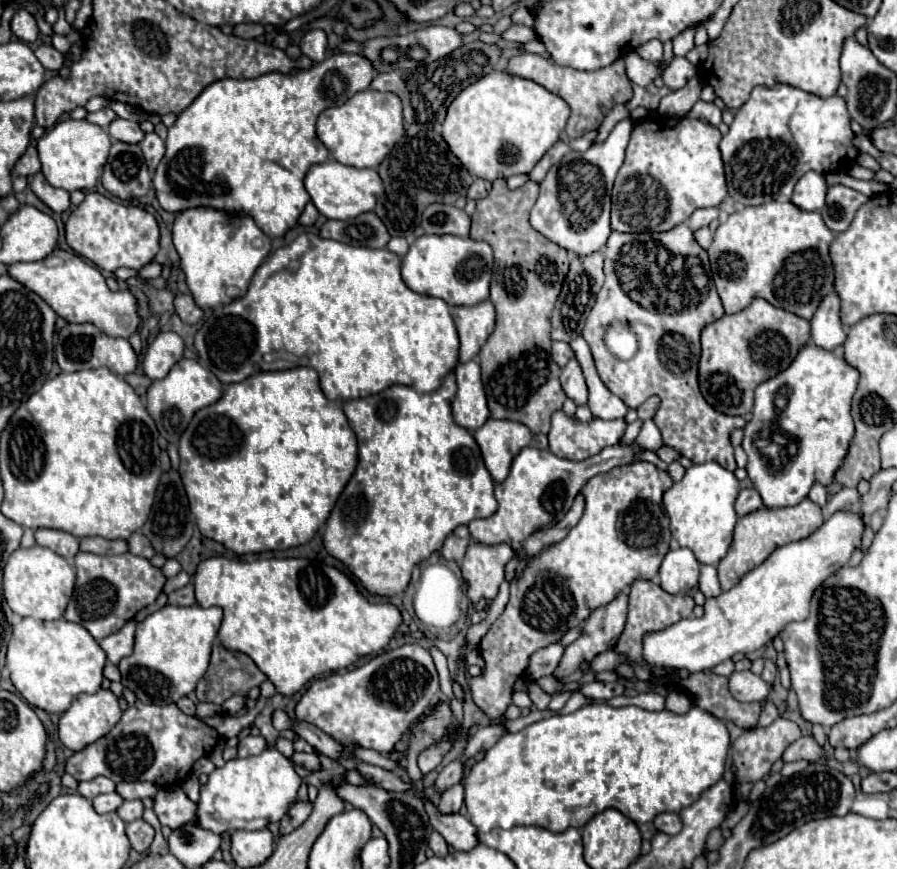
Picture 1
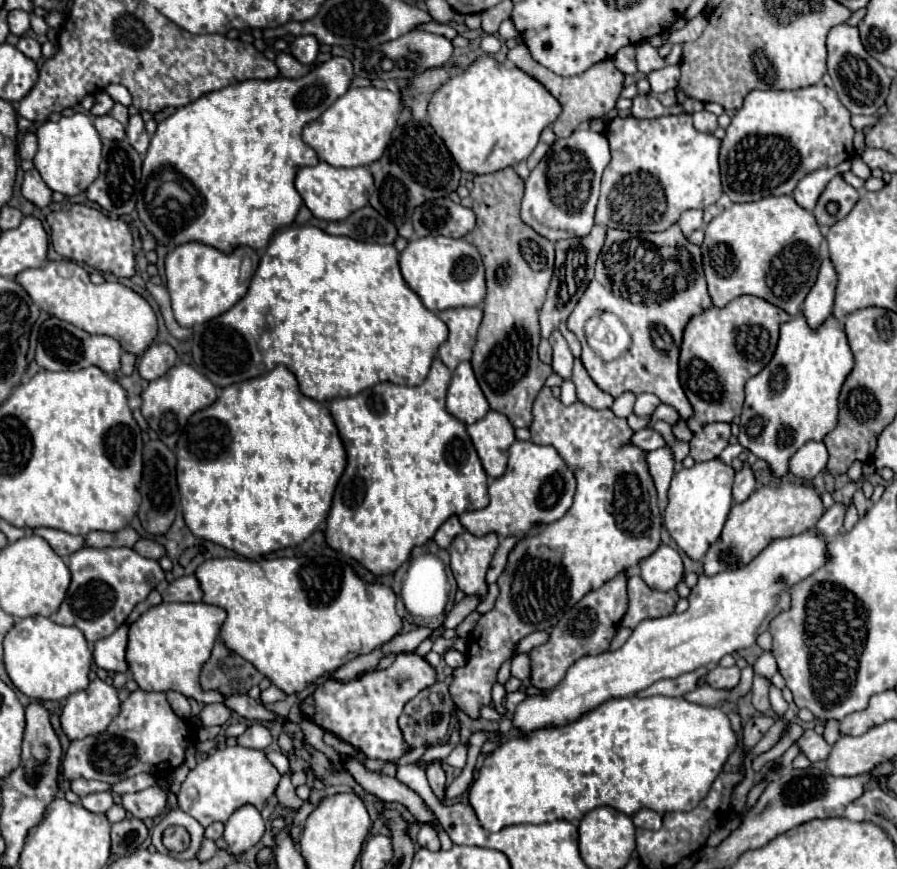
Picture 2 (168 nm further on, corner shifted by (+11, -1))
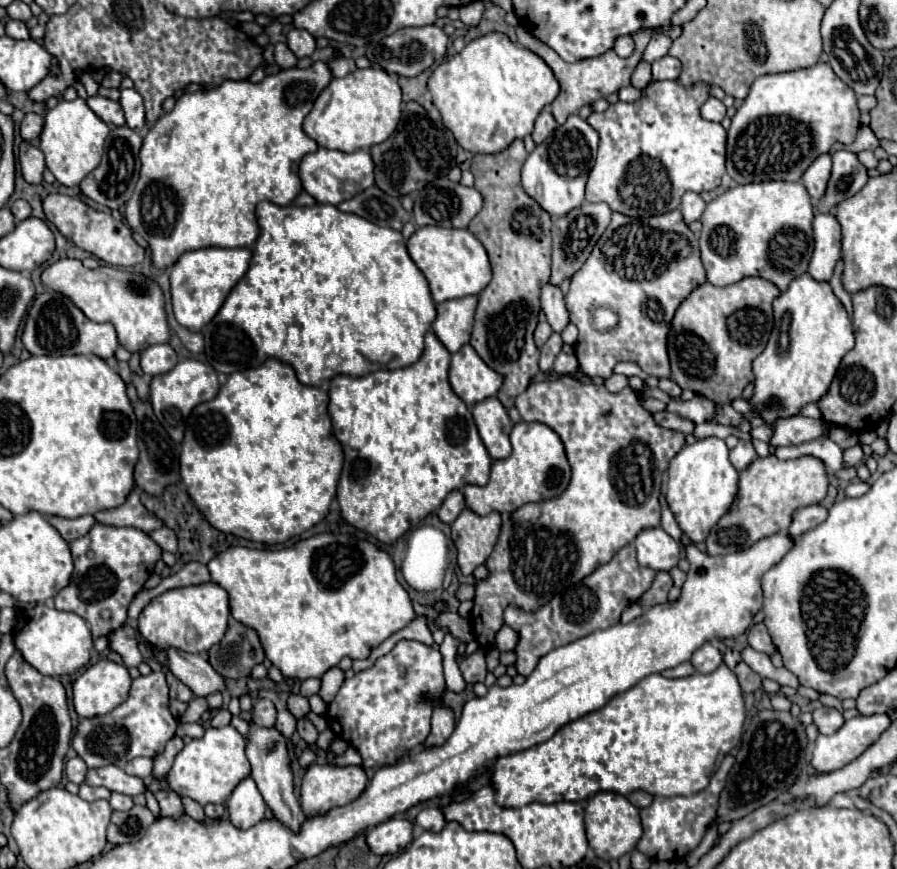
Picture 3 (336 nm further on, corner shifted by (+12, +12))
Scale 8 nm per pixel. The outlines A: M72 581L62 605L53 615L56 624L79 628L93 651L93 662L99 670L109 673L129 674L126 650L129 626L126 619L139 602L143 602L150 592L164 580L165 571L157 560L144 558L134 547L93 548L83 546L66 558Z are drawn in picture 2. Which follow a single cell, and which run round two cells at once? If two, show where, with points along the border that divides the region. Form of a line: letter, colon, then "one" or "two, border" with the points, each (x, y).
A: two, border (125, 623), (106, 637), (99, 639), (93, 647)

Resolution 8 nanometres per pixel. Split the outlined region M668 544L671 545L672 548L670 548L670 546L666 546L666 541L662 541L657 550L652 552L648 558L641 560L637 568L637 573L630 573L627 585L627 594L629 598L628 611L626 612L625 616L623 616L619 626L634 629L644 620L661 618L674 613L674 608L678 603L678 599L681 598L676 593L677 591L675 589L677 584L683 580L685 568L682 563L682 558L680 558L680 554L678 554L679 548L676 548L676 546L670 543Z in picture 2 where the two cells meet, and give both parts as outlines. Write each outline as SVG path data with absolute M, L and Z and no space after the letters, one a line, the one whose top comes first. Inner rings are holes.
M662 541L658 549L641 560L637 573L653 590L673 590L683 580L685 568L676 546Z
M630 573L627 585L628 611L619 626L634 629L644 620L673 614L681 598L676 592L675 589L653 590L638 573Z

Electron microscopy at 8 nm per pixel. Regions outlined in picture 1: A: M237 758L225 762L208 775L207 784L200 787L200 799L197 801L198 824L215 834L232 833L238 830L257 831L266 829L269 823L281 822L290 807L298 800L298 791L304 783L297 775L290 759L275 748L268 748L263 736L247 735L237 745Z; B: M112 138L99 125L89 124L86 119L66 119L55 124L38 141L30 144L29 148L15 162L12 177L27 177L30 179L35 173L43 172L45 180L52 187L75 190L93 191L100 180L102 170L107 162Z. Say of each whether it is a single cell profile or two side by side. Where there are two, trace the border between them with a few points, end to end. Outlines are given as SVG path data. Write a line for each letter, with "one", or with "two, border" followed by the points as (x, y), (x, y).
A: two, border (268, 748), (264, 748), (250, 756), (237, 758)
B: two, border (34, 142), (40, 162), (40, 171)

